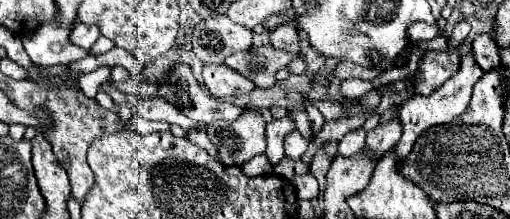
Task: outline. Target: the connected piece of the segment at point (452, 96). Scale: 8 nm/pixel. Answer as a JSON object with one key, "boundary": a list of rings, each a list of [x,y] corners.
{"boundary":[[[468,54],[462,64],[460,64],[460,70],[458,74],[454,74],[450,80],[444,82],[444,86],[440,86],[436,92],[432,92],[430,96],[414,96],[412,100],[404,102],[400,106],[400,112],[398,112],[398,118],[402,120],[404,124],[404,132],[402,132],[402,138],[400,142],[394,146],[394,156],[396,156],[396,168],[400,172],[400,160],[404,160],[404,156],[408,156],[412,152],[412,146],[416,142],[416,138],[426,132],[426,128],[432,128],[432,126],[438,126],[438,124],[446,124],[446,122],[452,122],[454,118],[458,118],[460,114],[466,112],[468,108],[468,100],[472,98],[472,86],[476,84],[476,80],[480,80],[482,76],[482,68],[474,62],[472,54]]]}

